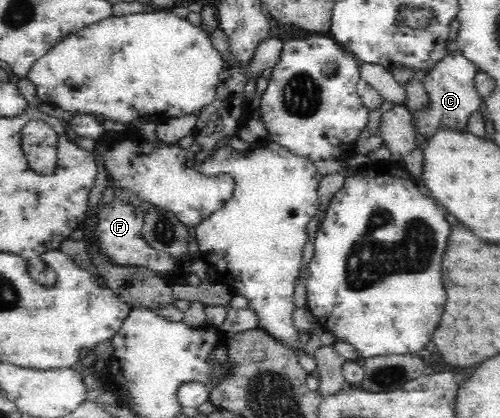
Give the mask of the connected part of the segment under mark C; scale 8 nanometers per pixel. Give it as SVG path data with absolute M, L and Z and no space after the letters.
M461 50L447 52L435 67L426 72L422 83L425 92L429 94L429 105L424 110L417 110L412 115L413 125L423 137L433 137L444 126L455 131L464 131L469 117L481 107L484 99L479 96L475 86L475 76L478 74L477 66Z

